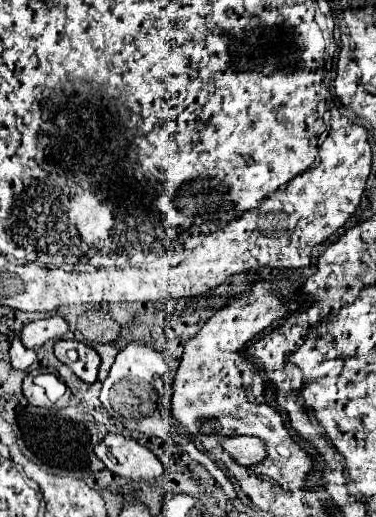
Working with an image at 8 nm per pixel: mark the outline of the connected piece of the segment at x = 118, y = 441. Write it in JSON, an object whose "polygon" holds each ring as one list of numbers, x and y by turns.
{"polygon":[[107,434,95,446,95,454,113,474,123,478,157,480,163,476,163,464,149,448,119,434]]}

